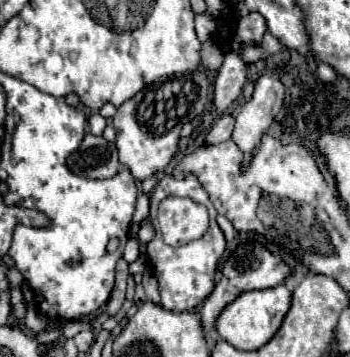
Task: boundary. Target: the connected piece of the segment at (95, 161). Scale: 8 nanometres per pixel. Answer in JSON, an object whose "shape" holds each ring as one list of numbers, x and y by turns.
{"shape":[[87,133,79,149,67,159,67,165,75,175,91,179,109,179,119,171,117,147,103,137]]}

